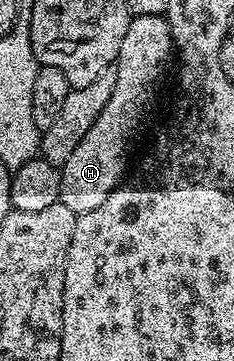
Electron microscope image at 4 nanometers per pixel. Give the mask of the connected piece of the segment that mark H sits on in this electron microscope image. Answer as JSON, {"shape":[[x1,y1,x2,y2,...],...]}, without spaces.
{"shape":[[134,16,132,18,116,57,113,95,110,96,109,103,102,109,101,115,94,121,93,127,86,133,85,139,77,145,73,155,61,167,62,187,59,201,60,204,73,210,76,215,88,213,103,205,105,199,122,182,121,177,125,169,125,163,121,160,121,157,131,135,131,129,136,125,139,115,146,109,151,91,159,79,166,57,169,51,172,52,172,49,171,29,168,27,164,16]]}

